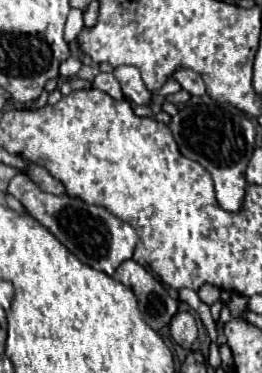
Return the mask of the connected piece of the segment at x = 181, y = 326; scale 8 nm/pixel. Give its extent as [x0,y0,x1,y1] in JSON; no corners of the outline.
[171,312,197,350]

